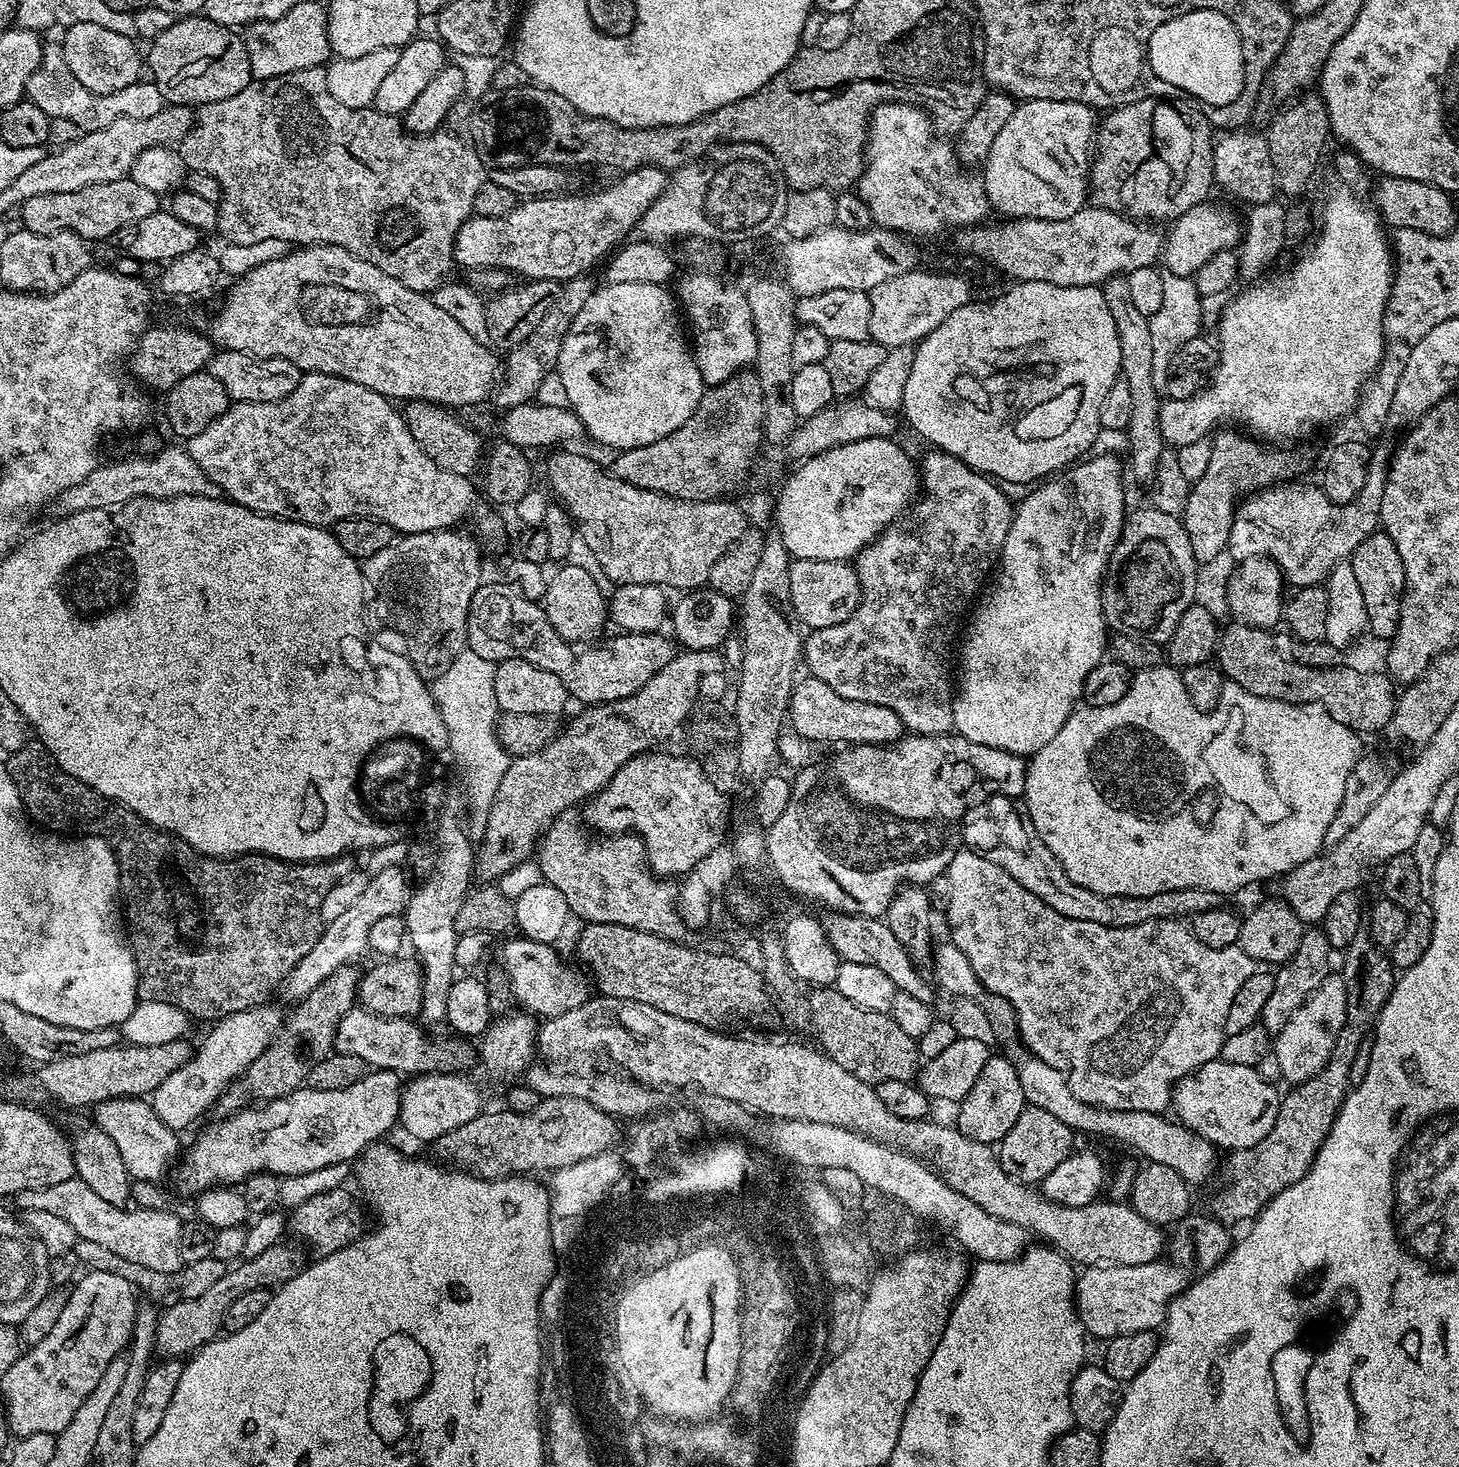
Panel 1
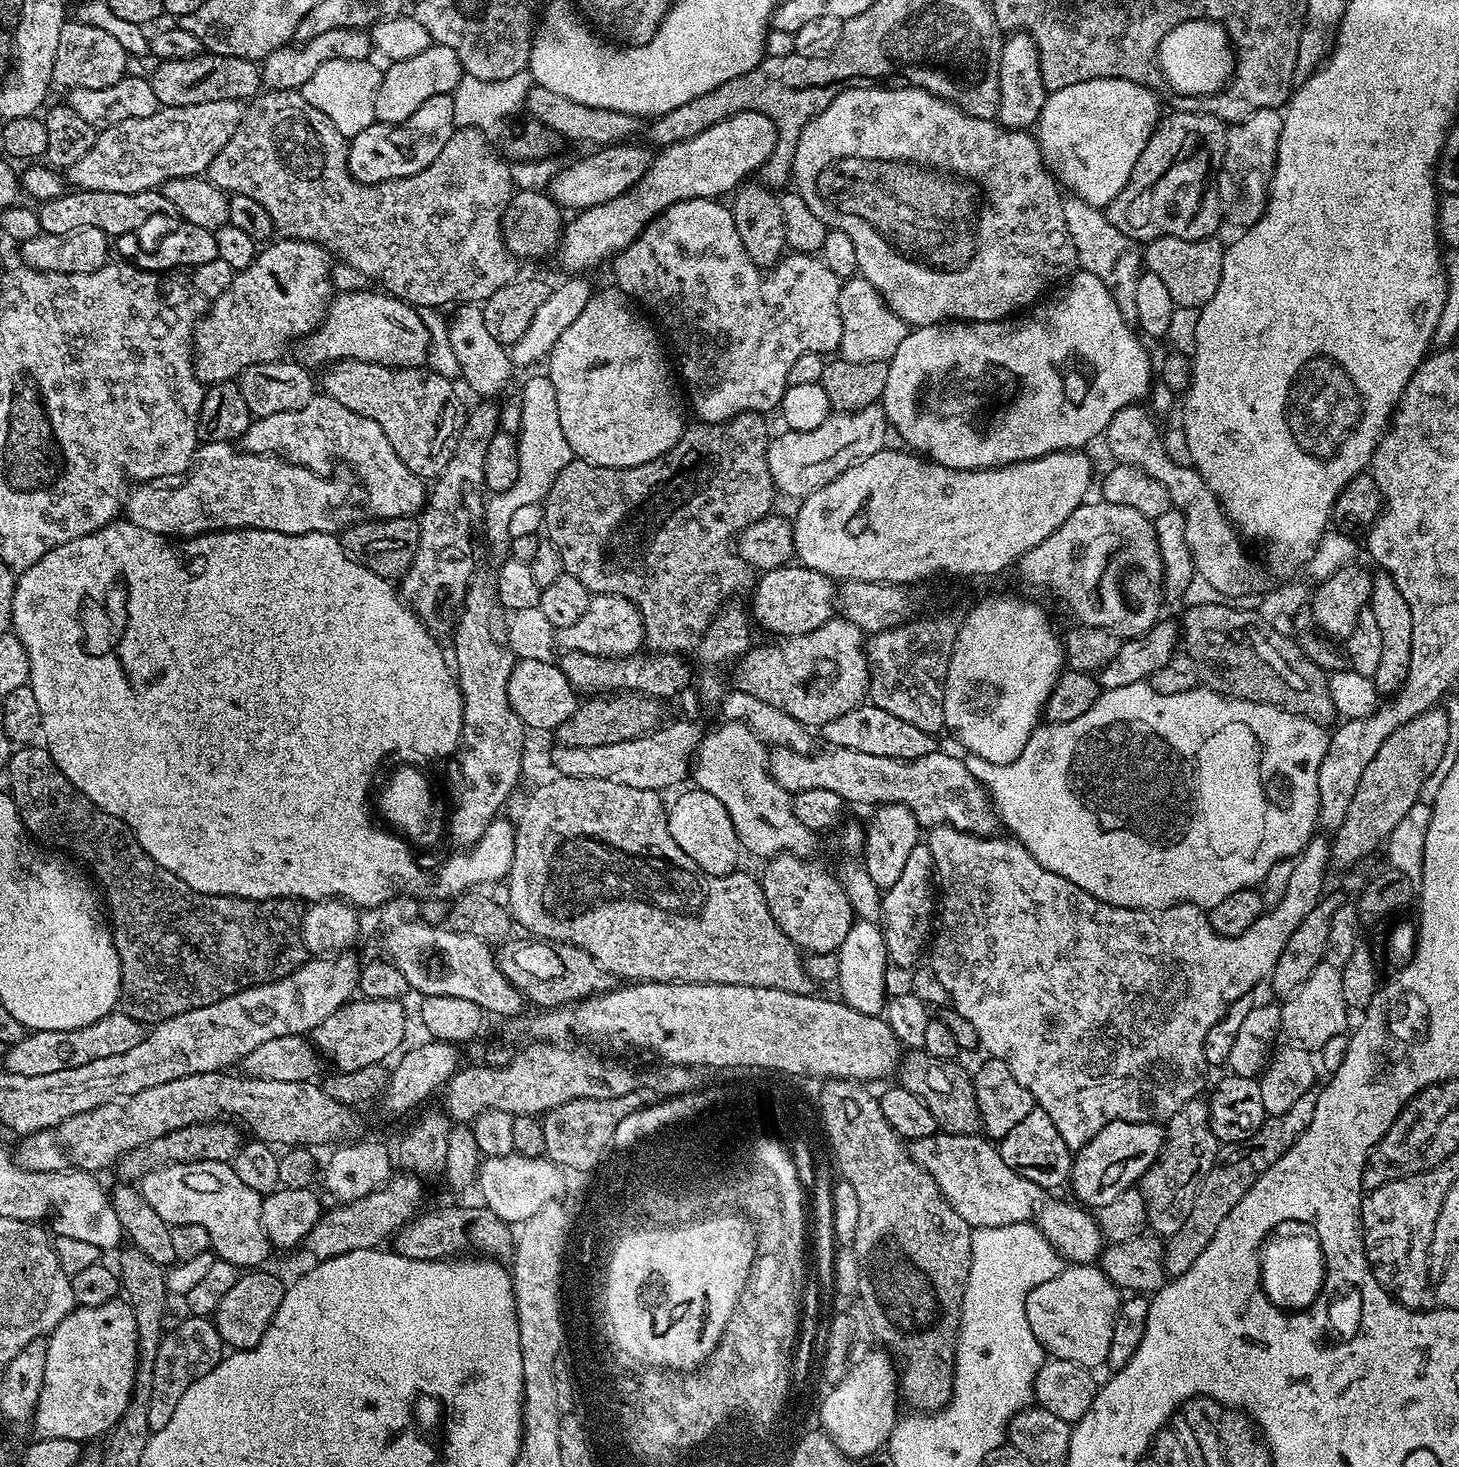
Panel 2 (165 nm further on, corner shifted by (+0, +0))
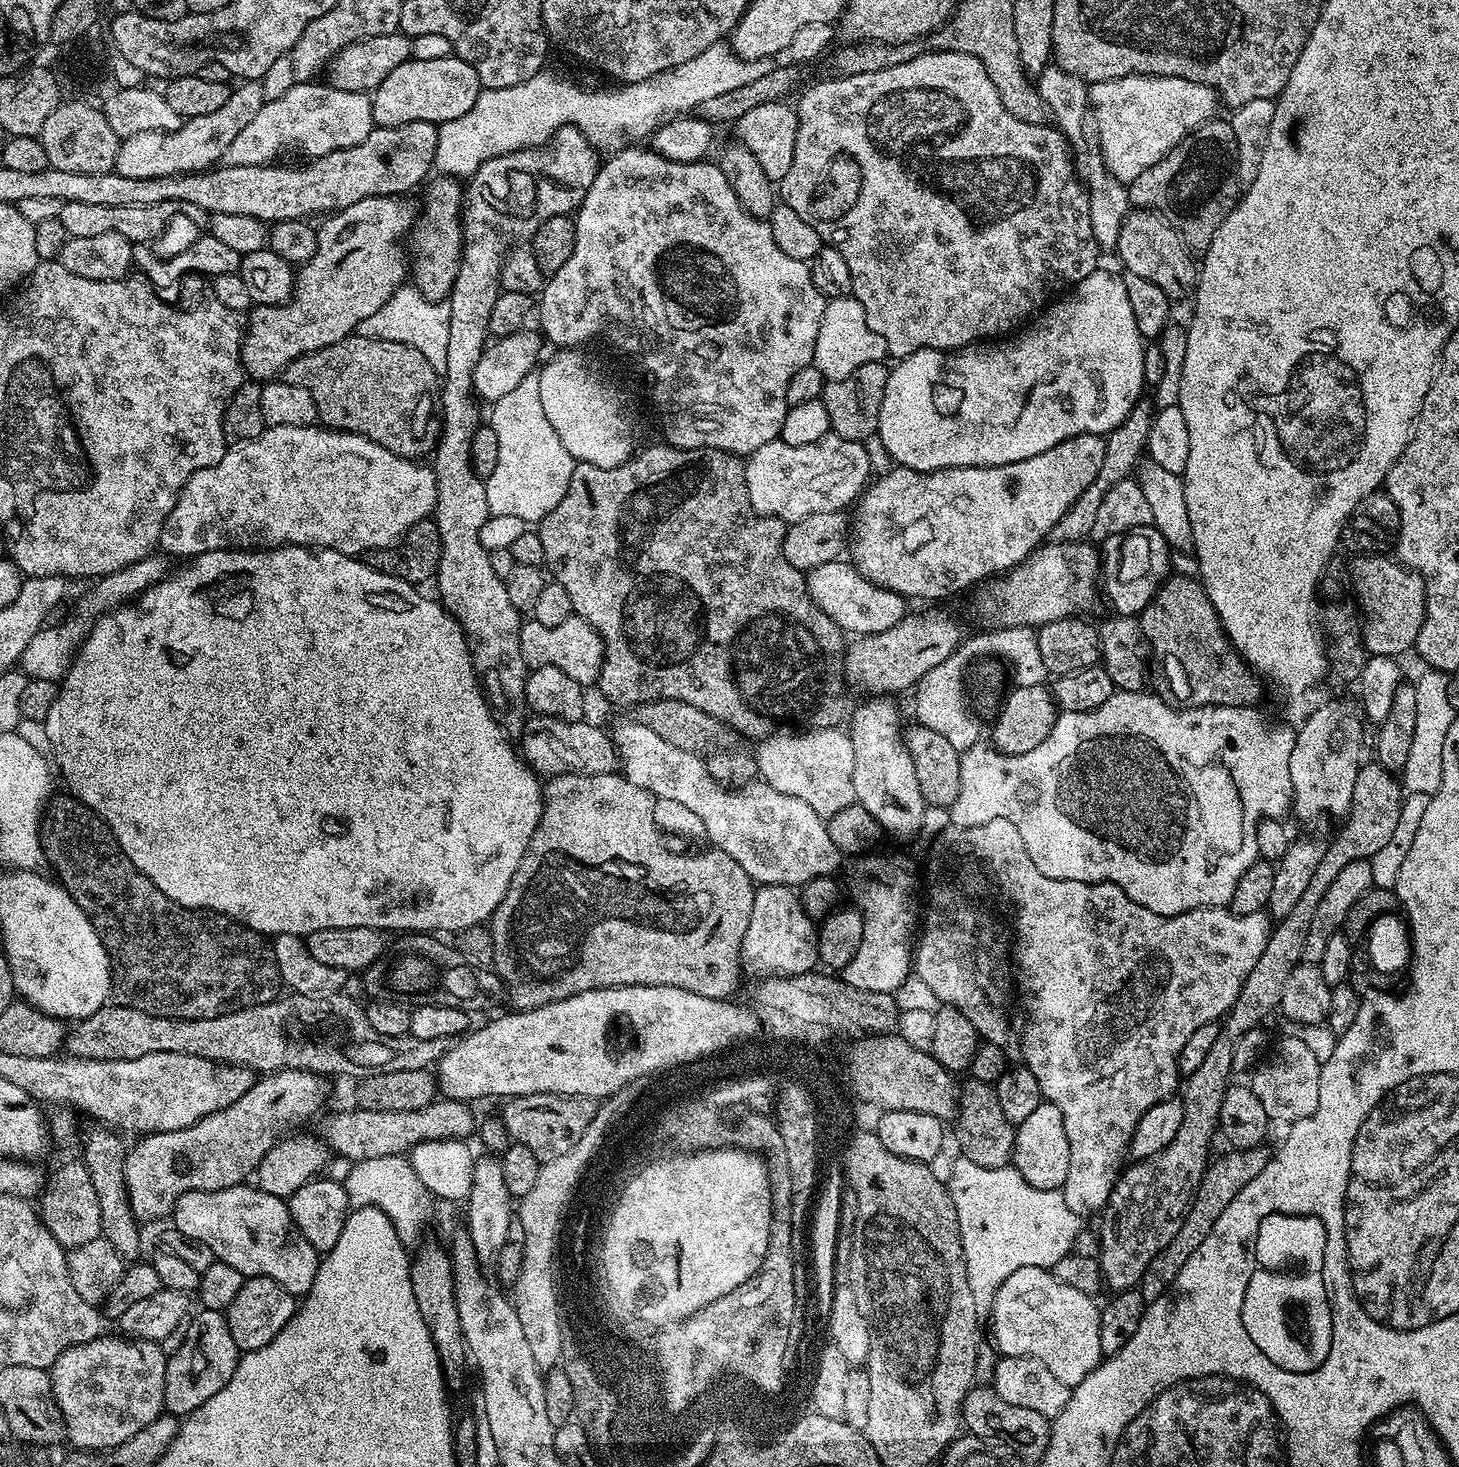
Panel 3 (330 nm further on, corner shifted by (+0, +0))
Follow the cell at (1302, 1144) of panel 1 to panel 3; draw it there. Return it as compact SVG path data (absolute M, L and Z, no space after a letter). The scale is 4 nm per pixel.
M1261 1146L1228 1150L1225 1156L1220 1156L1217 1160L1215 1157L1209 1163L1200 1180L1200 1185L1196 1188L1196 1193L1192 1196L1192 1202L1188 1206L1188 1212L1184 1216L1178 1234L1174 1234L1174 1238L1170 1238L1168 1245L1152 1259L1146 1274L1142 1274L1138 1290L1146 1302L1158 1299L1159 1296L1163 1296L1165 1292L1169 1291L1170 1286L1175 1285L1182 1266L1186 1266L1186 1258L1190 1258L1190 1254L1194 1254L1194 1250L1198 1250L1198 1246L1202 1246L1202 1242L1206 1242L1206 1234L1210 1234L1210 1230L1214 1230L1214 1222L1218 1222L1222 1210L1226 1210L1226 1206L1230 1206L1230 1202L1234 1202L1238 1190L1242 1190L1242 1186L1246 1186L1246 1182L1258 1178L1258 1174L1262 1174L1262 1170L1266 1170L1270 1155L1269 1149L1266 1149L1267 1147Z

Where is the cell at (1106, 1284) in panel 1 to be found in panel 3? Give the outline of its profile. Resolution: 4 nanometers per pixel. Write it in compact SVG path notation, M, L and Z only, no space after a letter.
M1022 1266L1022 1270L1014 1270L1014 1274L998 1286L990 1305L992 1340L996 1343L997 1353L1034 1358L1042 1362L1058 1382L1070 1390L1075 1388L1102 1359L1098 1346L1100 1308L1096 1302L1093 1297L1082 1294L1082 1290L1058 1282L1049 1269Z

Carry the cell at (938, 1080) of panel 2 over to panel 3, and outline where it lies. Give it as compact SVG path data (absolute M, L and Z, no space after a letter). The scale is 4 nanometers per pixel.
M971 1078L958 1092L958 1111L954 1121L956 1140L960 1143L963 1159L974 1162L974 1166L987 1168L1007 1168L1014 1150L1015 1127L1002 1114L1002 1106L998 1106L998 1094L993 1085L978 1082Z

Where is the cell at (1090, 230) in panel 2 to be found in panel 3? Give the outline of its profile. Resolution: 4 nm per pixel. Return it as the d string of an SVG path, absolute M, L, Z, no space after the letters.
M1055 66L1044 67L1040 75L1035 77L1034 85L1036 93L1044 100L1044 106L1051 123L1064 136L1068 144L1068 151L1072 154L1072 165L1076 168L1076 177L1084 186L1084 193L1088 196L1090 208L1090 226L1094 230L1094 238L1102 250L1115 249L1118 242L1118 234L1122 230L1122 222L1128 216L1130 205L1128 203L1128 189L1118 178L1110 174L1100 150L1100 139L1096 130L1096 120L1092 116L1092 108L1088 103L1088 88L1085 81L1079 80L1076 76L1066 74L1066 70Z

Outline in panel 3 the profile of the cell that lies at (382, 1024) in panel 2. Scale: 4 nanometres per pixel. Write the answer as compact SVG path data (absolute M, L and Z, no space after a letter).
M282 1068L278 1072L253 1079L250 1090L246 1090L238 1102L230 1102L230 1106L203 1116L196 1124L182 1130L141 1135L137 1139L140 1141L129 1147L124 1163L128 1201L137 1221L160 1220L164 1215L165 1219L175 1209L178 1198L187 1192L213 1192L245 1183L276 1141L285 1135L284 1127L287 1124L302 1124L323 1106L328 1084L329 1081L319 1072L309 1072L303 1068Z

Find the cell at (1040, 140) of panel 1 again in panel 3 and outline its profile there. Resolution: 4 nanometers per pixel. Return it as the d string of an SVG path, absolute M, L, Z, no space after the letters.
M1123 76L1091 85L1088 88L1088 103L1096 120L1102 158L1110 174L1127 186L1134 178L1138 178L1138 174L1142 174L1142 170L1150 170L1154 162L1158 162L1167 152L1174 150L1174 146L1178 146L1178 142L1182 142L1184 136L1192 135L1197 128L1213 119L1217 115L1218 97L1215 88L1195 84L1186 78Z

